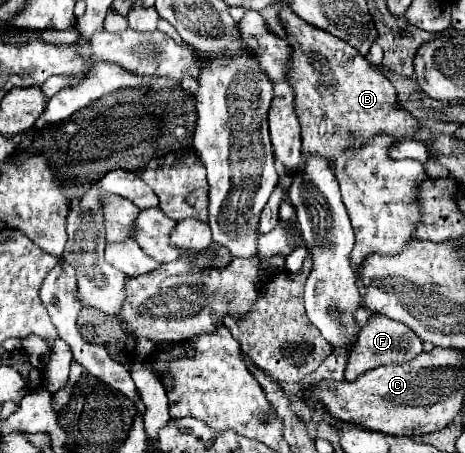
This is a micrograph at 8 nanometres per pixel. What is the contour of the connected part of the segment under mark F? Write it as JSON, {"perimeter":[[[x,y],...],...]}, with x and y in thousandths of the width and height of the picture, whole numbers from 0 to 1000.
{"perimeter":[[[804,695],[791,704],[791,713],[778,722],[770,753],[753,770],[748,806],[744,806],[744,837],[770,837],[770,828],[783,828],[787,819],[817,810],[817,806],[843,806],[847,797],[882,797],[895,784],[912,775],[903,744],[882,731],[873,717],[843,709],[826,695]]]}

